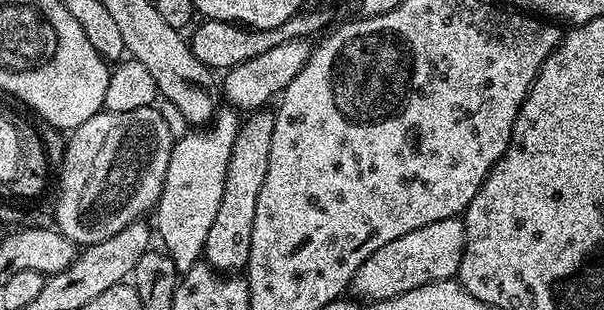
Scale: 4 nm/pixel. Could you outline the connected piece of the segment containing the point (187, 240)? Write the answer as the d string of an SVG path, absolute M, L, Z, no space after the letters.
M223 107L216 112L209 127L187 131L191 133L172 144L169 171L165 171L165 183L153 217L163 224L164 239L175 241L173 256L180 271L190 269L203 257L205 238L209 236L209 227L213 227L217 207L221 207L229 155L240 126L240 114L234 108Z

